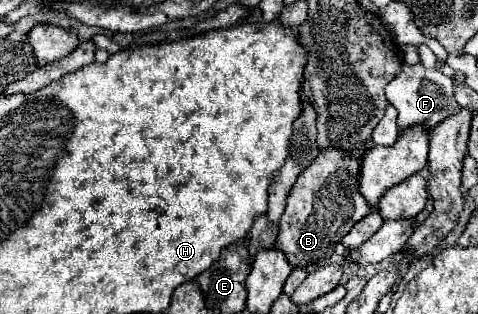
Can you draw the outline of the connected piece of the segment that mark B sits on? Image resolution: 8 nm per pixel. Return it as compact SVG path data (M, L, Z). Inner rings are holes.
M327 149L297 177L285 213L279 221L279 235L275 249L283 251L289 265L309 267L323 265L335 253L335 245L351 231L351 227L371 213L367 201L359 193L359 159L363 153L345 155L339 149Z

